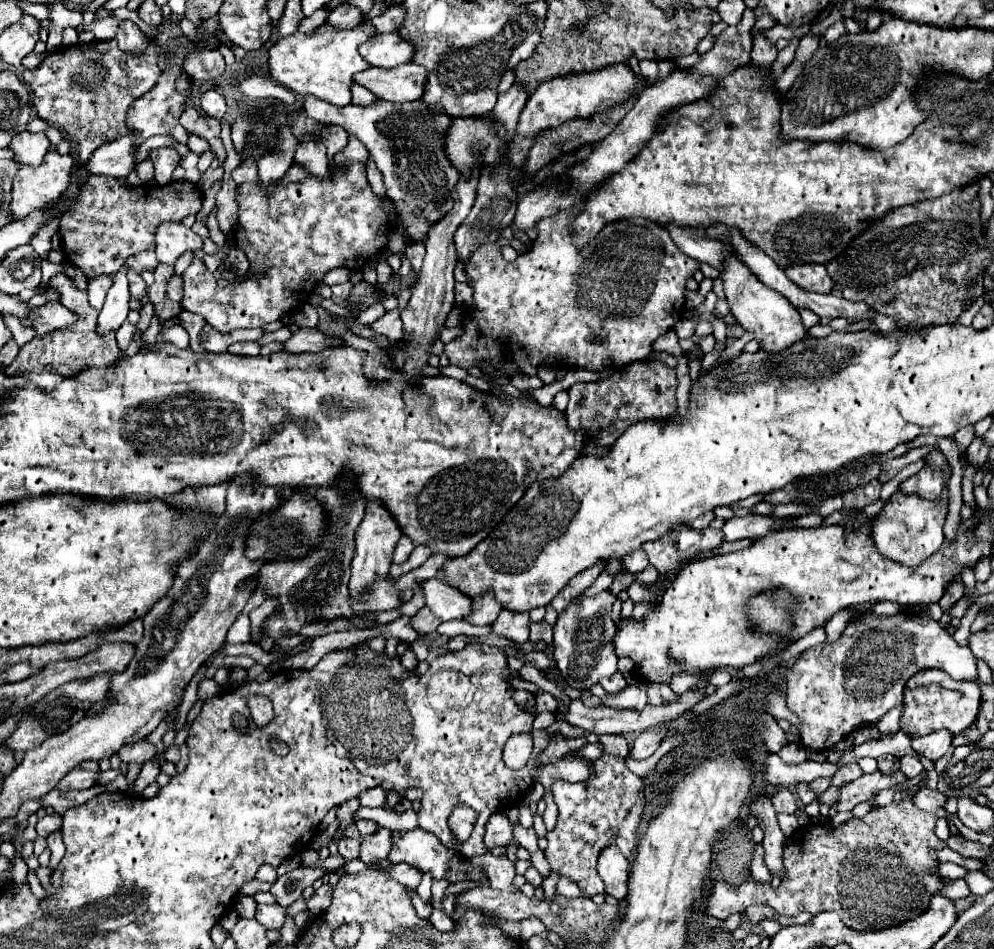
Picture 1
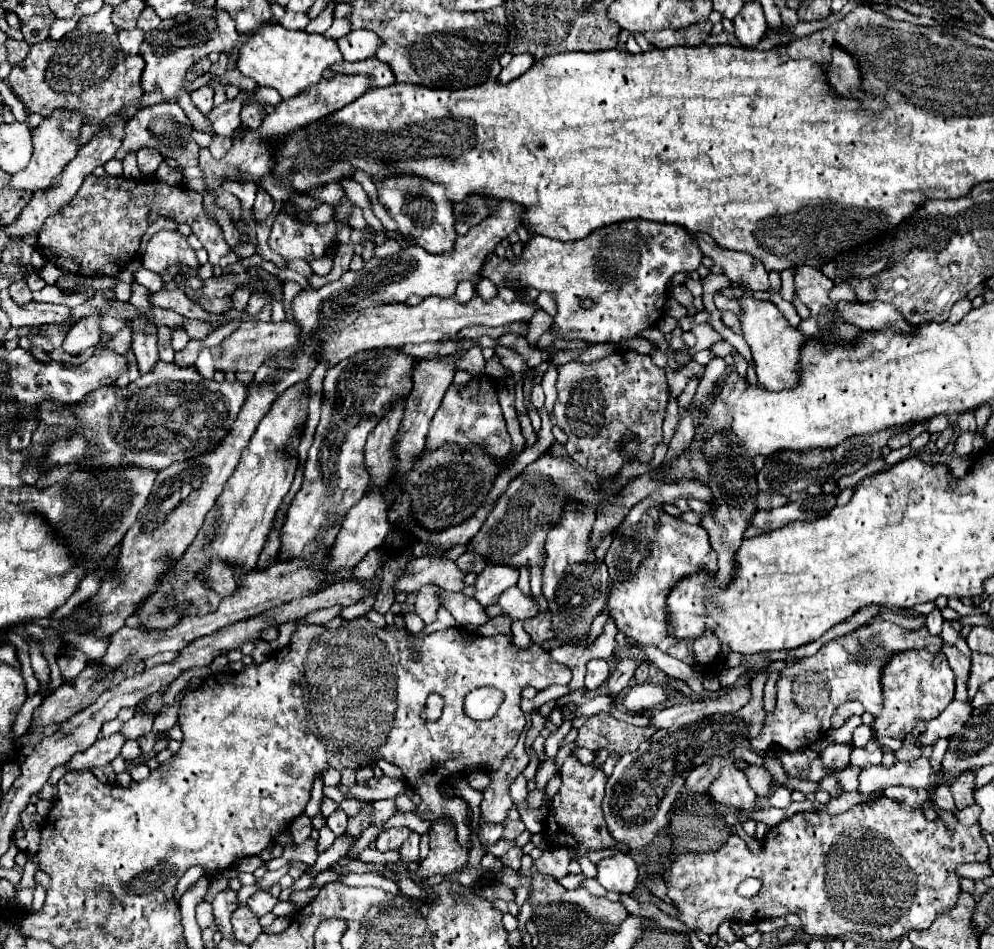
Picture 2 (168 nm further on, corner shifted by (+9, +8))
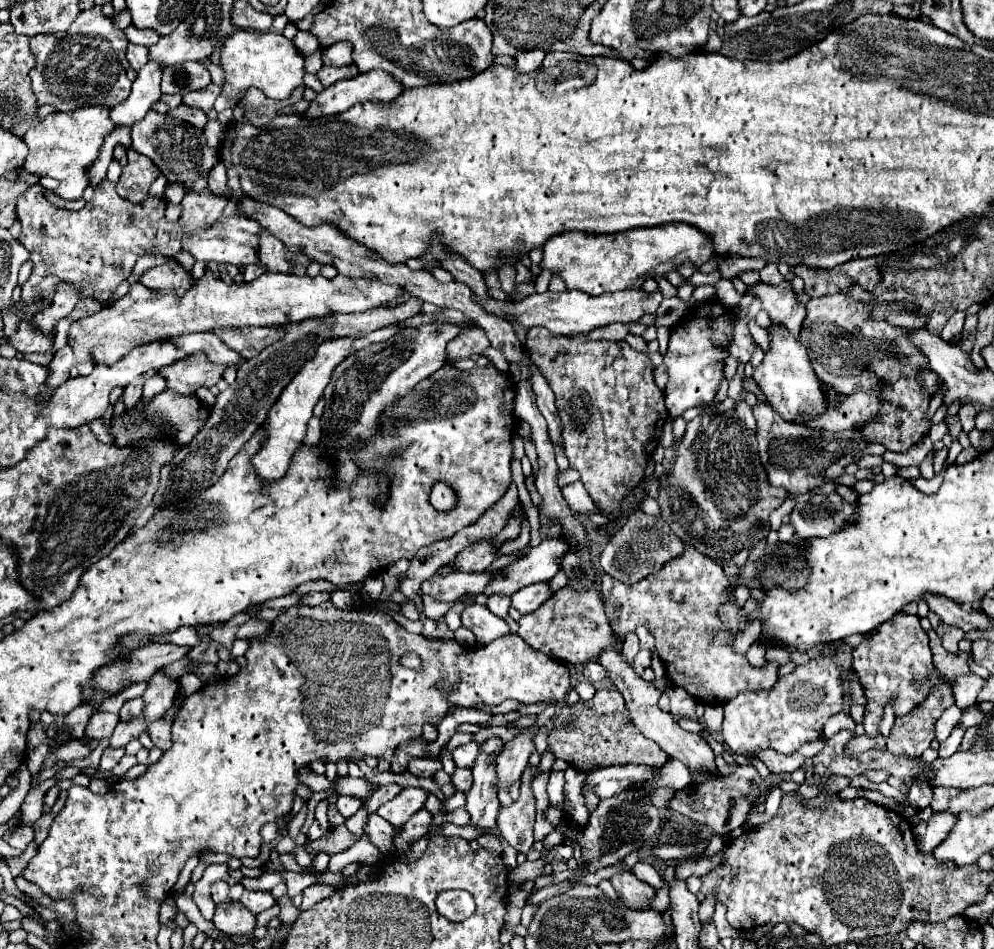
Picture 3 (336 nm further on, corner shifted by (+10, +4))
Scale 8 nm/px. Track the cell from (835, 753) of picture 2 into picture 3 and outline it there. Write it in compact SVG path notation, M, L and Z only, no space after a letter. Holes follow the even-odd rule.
M860 735L860 737L854 737L850 743L848 743L848 753L856 755L856 753L864 753L868 749L884 749L884 737L868 737L868 735Z

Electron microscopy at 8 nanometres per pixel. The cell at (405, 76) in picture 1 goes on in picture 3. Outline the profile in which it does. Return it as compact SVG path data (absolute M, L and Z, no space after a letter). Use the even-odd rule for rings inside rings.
M346 65L346 67L322 67L318 71L318 79L324 83L324 87L340 81L340 79L352 79L358 75L356 65Z

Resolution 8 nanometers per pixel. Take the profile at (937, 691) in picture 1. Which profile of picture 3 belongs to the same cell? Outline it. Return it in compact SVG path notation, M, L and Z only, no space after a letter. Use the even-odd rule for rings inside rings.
M898 613L892 621L880 625L878 633L866 641L862 641L854 649L854 671L858 673L864 691L866 691L866 715L864 715L864 729L866 735L878 737L880 735L880 721L884 715L884 707L892 705L896 717L908 715L916 705L920 705L932 687L944 683L946 677L932 665L932 651L928 645L928 635L920 627L920 617Z

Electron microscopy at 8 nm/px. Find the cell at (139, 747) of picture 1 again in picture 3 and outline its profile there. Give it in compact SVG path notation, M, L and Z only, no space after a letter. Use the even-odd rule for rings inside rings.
M162 673L152 675L152 681L148 681L148 689L144 691L142 699L144 699L144 709L142 709L142 717L146 719L146 723L154 723L158 717L162 717L176 699L176 691L178 691L178 683L168 679Z

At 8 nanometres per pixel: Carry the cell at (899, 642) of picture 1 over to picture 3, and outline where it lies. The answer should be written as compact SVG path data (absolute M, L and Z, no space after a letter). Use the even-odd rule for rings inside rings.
M842 645L834 655L822 655L812 659L804 667L796 667L790 675L780 677L768 691L744 691L724 705L722 735L724 743L734 753L758 753L760 749L774 749L790 755L808 741L822 737L824 723L842 711L844 681L842 673L850 675L850 705L866 705L864 687L852 669L852 649Z

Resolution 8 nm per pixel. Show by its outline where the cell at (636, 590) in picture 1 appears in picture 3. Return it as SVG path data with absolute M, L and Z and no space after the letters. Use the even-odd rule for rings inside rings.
M686 545L684 553L680 557L674 557L674 561L668 561L658 573L652 573L634 585L624 585L608 574L603 575L600 585L602 601L604 601L604 607L608 609L608 621L614 633L620 637L626 637L628 633L634 633L638 625L644 625L656 639L656 651L660 659L664 659L664 667L670 681L678 687L688 689L692 697L706 703L726 703L746 689L752 689L752 691L772 689L774 683L778 681L776 663L766 663L756 669L756 667L750 667L744 657L734 653L730 635L736 635L738 631L746 629L748 615L742 609L736 609L734 601L730 603L724 601L726 589L728 589L728 579L724 571L720 569L720 565L704 557L692 545Z

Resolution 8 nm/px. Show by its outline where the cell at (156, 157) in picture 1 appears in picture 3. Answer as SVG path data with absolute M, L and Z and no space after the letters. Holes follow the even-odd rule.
M128 149L128 167L122 171L116 183L116 191L134 203L144 201L148 197L150 183L158 177L158 173L160 169L156 169L148 157L136 153L134 149Z

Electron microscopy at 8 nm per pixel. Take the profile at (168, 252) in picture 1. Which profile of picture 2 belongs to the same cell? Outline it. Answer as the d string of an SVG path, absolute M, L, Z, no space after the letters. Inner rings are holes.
M177 231L155 233L147 243L143 267L161 275L175 265L187 265L191 269L197 269L199 263L195 251L187 245L187 239Z

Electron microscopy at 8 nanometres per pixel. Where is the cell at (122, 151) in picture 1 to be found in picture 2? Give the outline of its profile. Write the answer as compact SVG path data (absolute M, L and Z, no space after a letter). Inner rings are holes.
M161 103L161 105L153 105L149 109L139 111L127 125L125 125L125 139L117 151L117 159L123 159L125 153L135 153L141 147L149 147L155 149L163 155L163 145L165 147L173 147L173 149L181 149L183 155L187 155L187 163L193 165L197 163L197 153L199 153L199 145L191 139L191 131L193 125L191 121L185 117L185 113L181 111L181 107L177 107L175 103Z

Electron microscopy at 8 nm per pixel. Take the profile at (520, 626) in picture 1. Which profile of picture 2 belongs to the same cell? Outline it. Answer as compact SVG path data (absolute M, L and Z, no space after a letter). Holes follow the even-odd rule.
M509 587L501 599L499 605L503 607L503 613L507 613L511 619L525 621L533 615L537 615L537 603L531 595L525 595L519 591L519 587Z

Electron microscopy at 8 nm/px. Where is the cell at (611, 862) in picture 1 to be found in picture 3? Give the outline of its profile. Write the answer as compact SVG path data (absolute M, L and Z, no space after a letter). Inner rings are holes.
M630 871L616 873L610 879L610 883L616 889L618 897L624 901L624 905L630 907L630 909L646 909L648 903L650 903L650 899L654 897L654 889L648 883L640 881Z

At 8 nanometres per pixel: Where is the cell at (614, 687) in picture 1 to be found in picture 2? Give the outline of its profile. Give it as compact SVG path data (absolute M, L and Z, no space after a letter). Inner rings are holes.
M593 659L587 663L587 675L585 675L585 687L589 691L595 691L599 685L603 685L607 681L607 677L611 675L611 669L607 665L605 659Z

